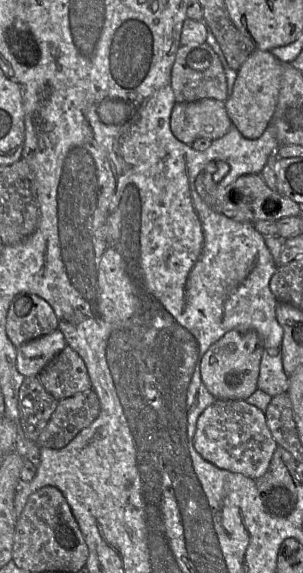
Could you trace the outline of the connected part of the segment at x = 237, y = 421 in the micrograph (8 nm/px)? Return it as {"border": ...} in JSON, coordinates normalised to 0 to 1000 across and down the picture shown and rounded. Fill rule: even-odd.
{"border":[[[713,696],[653,729],[640,780],[713,815],[845,838],[881,822],[914,775],[861,714],[809,698]]]}

